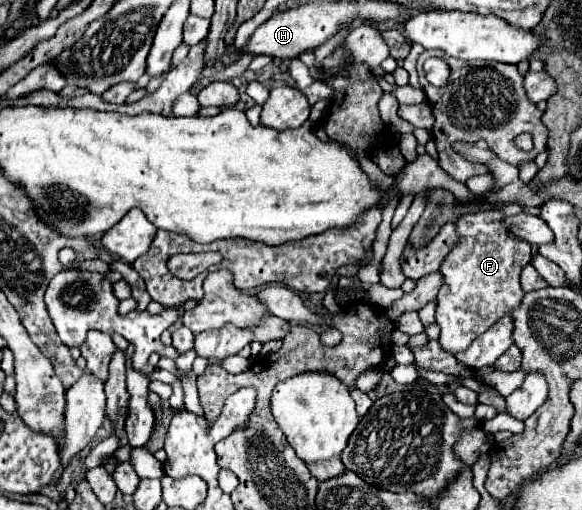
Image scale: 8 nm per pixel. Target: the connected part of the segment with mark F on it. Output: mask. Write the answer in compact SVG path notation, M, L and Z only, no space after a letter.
M485 210L477 214L469 214L457 220L457 246L453 246L453 252L443 260L439 266L439 272L443 276L443 286L437 294L437 324L441 328L441 346L451 352L463 352L469 348L469 344L483 334L487 328L491 328L501 316L505 316L509 310L517 308L521 304L521 298L525 292L521 290L519 276L525 264L531 262L531 246L519 238L513 238L513 234L505 228L505 214L499 210Z

